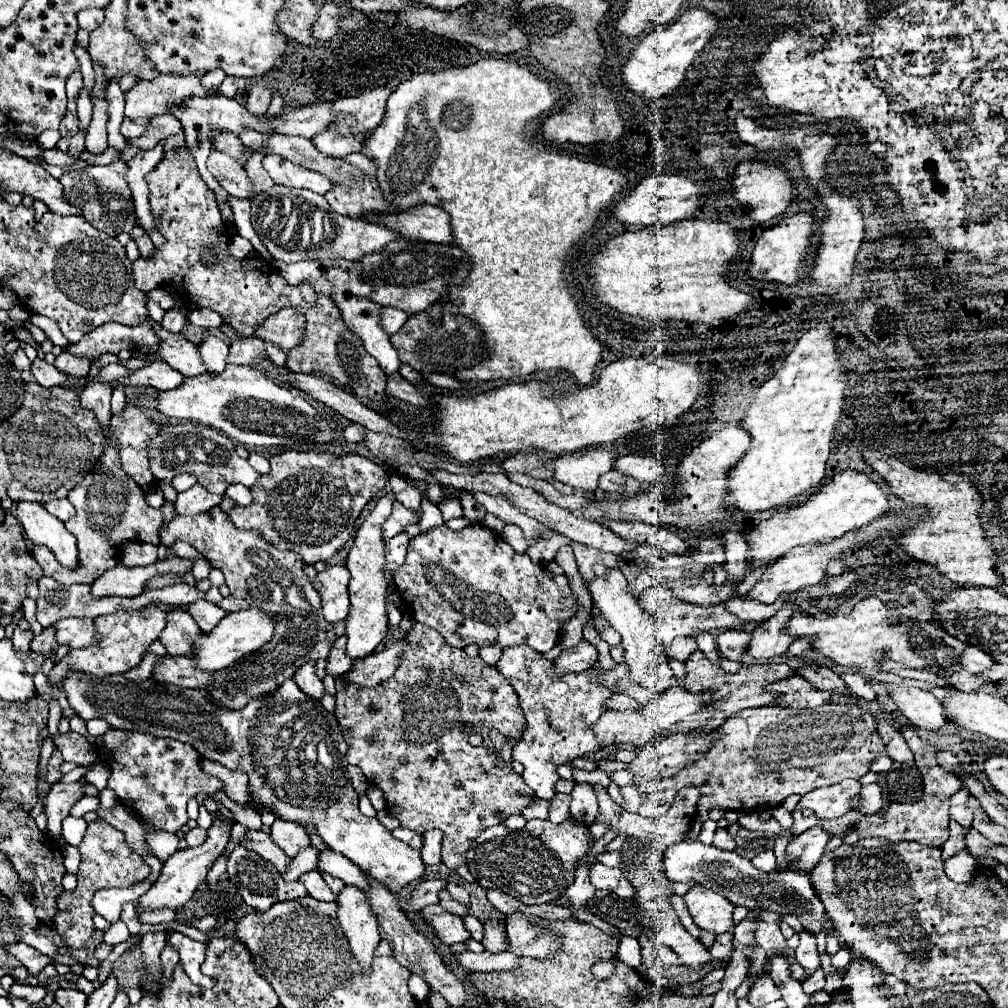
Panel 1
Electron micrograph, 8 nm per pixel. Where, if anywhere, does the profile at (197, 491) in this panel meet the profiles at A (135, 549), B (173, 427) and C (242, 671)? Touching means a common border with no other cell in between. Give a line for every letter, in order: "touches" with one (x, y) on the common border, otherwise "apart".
A: apart
B: touches (207, 489)
C: touches (196, 513)

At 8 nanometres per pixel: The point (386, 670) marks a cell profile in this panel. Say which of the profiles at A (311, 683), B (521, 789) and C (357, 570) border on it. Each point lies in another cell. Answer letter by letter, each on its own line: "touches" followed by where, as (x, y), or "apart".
A: apart
B: touches (384, 679)
C: touches (363, 658)

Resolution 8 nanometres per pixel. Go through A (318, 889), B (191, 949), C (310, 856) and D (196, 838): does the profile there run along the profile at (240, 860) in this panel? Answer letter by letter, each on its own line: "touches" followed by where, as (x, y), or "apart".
A: touches (303, 885)
B: apart
C: touches (286, 879)
D: apart

